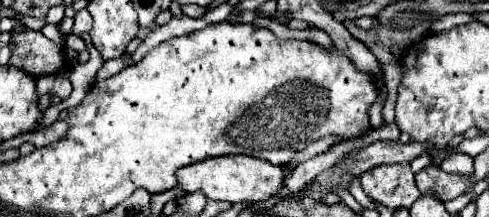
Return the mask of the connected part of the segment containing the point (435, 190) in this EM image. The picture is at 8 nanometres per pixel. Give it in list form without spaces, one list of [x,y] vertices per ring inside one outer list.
[[[435,163],[415,173],[415,181],[421,193],[433,193],[441,201],[451,201],[459,195],[465,195],[473,187],[473,177],[459,177],[455,173],[445,173]]]

